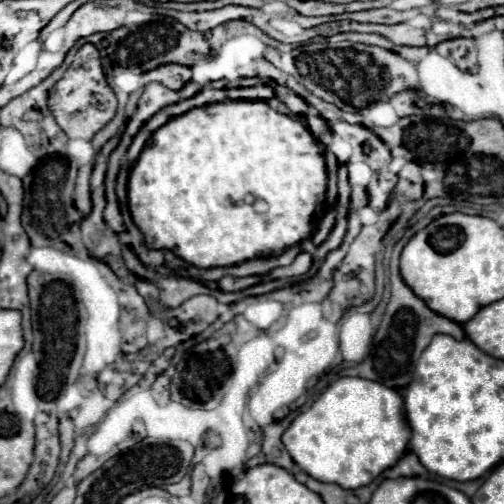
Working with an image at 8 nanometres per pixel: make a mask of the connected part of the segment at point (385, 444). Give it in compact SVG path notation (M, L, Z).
M342 377L332 383L282 435L286 451L304 473L316 481L342 485L342 489L370 485L382 471L396 465L408 441L410 427L400 393L360 377Z

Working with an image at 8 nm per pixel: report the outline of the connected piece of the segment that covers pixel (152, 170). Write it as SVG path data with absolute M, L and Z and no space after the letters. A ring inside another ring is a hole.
M224 101L224 103L212 103L204 107L196 107L180 117L172 117L166 125L162 125L146 143L142 149L136 165L130 171L128 179L128 207L132 213L134 223L144 235L144 241L150 249L170 249L174 255L184 259L186 263L192 263L196 267L232 267L240 265L248 259L256 257L270 257L280 255L284 249L308 239L318 223L320 217L320 205L324 203L326 195L326 167L324 157L320 153L318 141L312 137L312 133L298 121L290 119L288 115L282 115L274 111L266 101Z

